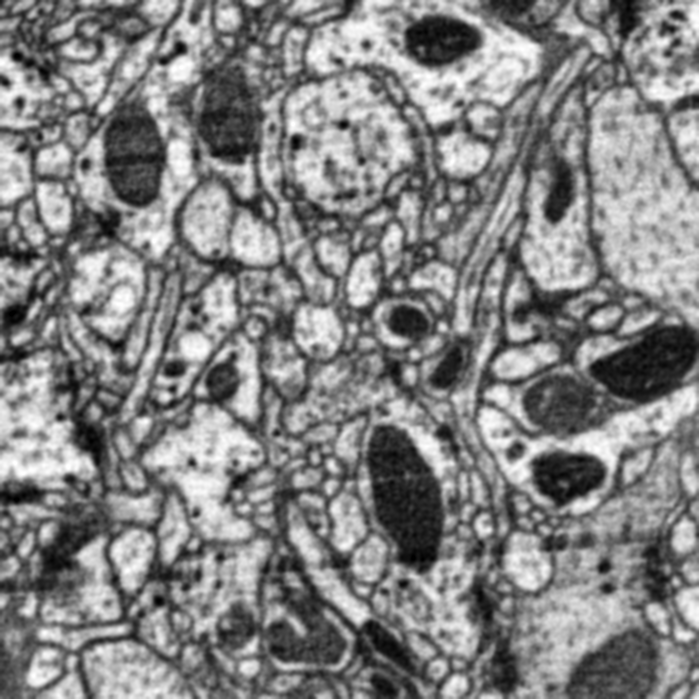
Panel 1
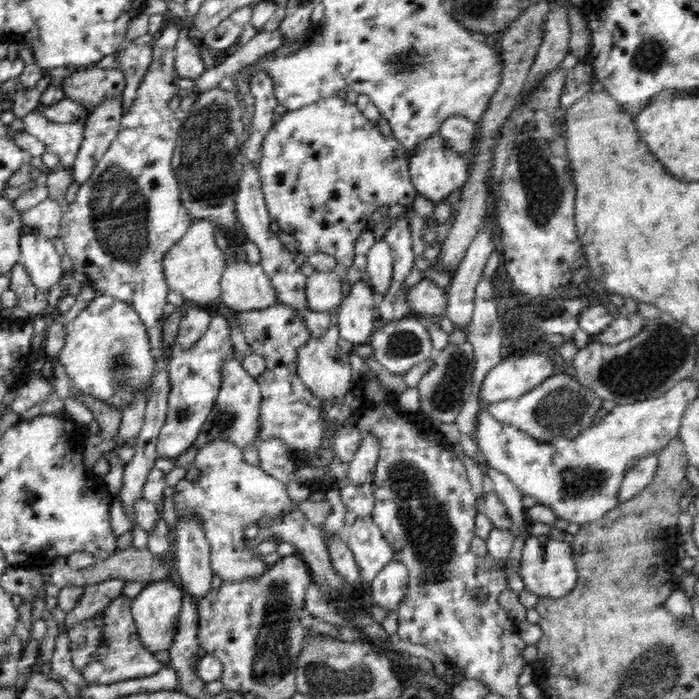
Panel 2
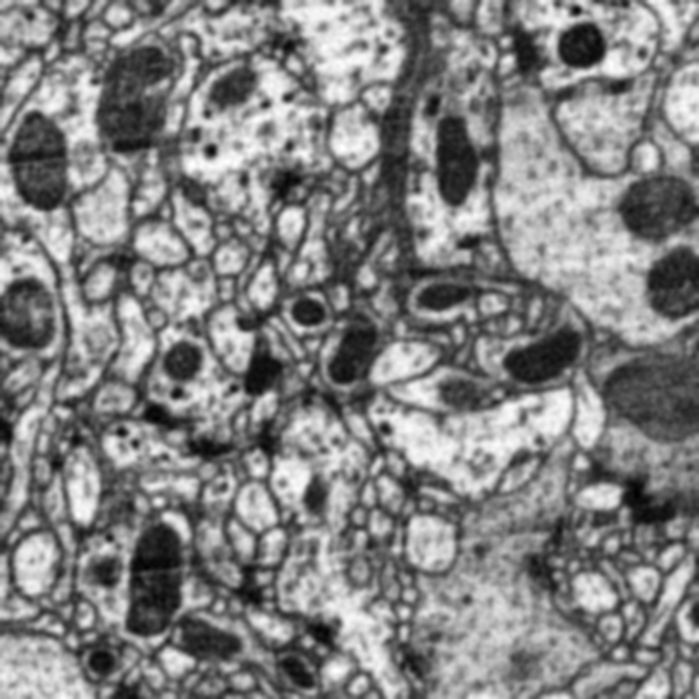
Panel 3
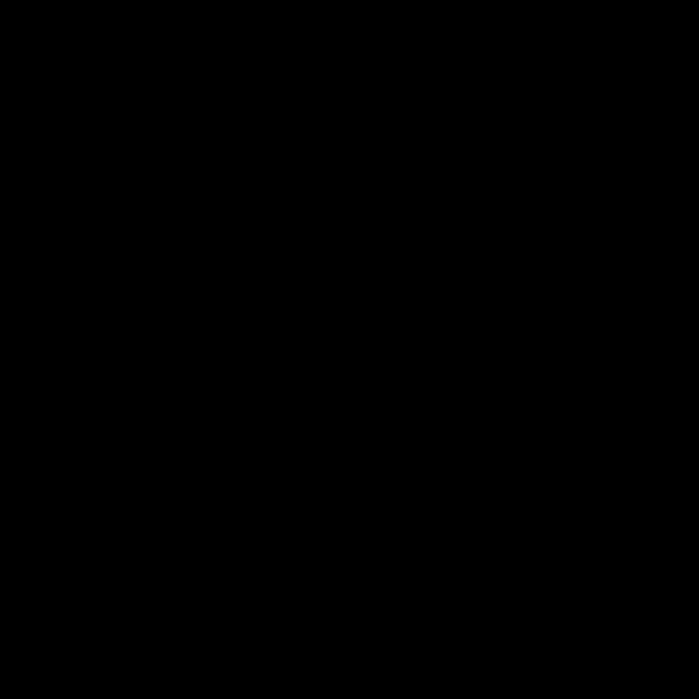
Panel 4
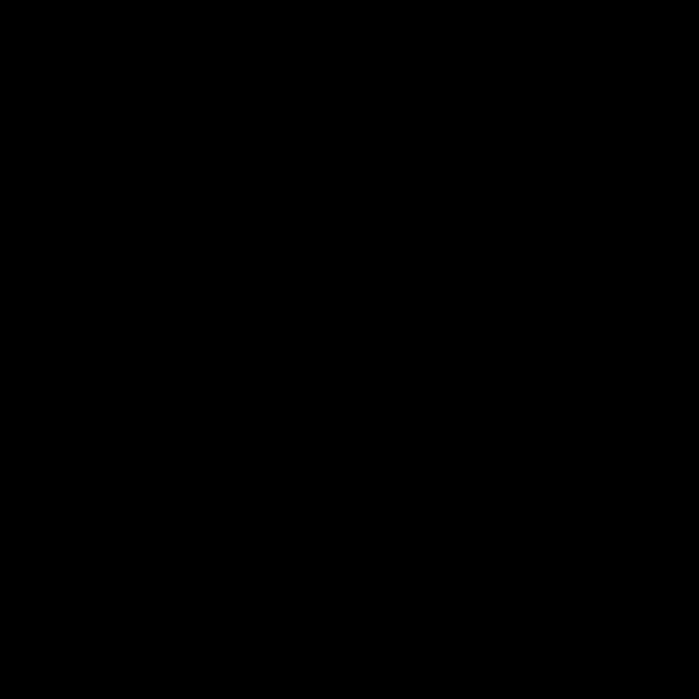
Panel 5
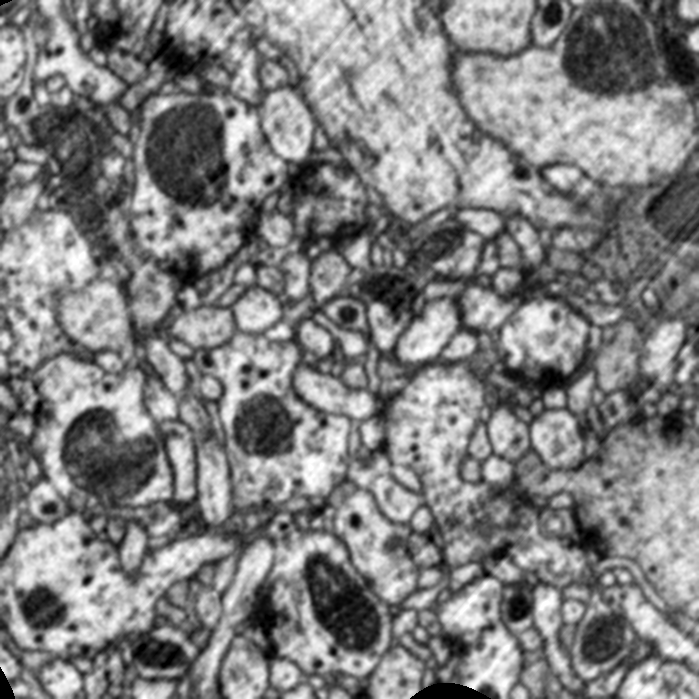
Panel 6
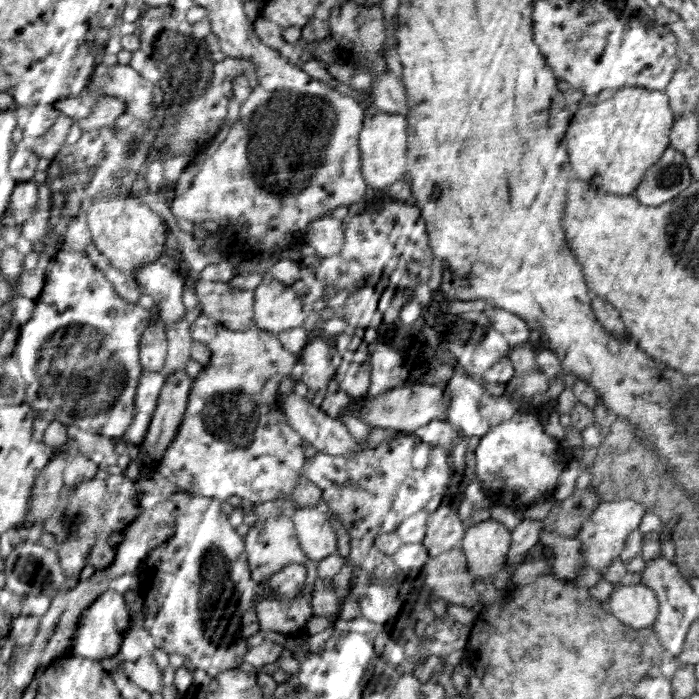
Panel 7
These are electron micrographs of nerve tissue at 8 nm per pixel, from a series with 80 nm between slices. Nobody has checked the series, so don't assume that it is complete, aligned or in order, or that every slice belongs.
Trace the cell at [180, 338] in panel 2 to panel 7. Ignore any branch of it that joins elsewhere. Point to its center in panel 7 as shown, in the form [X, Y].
[154, 345]

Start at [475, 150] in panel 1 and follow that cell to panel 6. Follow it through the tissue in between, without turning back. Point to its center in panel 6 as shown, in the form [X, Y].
[288, 120]

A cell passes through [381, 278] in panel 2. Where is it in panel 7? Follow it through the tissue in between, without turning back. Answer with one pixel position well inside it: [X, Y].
[327, 236]

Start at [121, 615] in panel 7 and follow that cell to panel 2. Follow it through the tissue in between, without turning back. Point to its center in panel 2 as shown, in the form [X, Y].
[156, 610]

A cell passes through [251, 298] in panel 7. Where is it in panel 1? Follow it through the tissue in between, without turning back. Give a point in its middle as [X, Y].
[255, 244]

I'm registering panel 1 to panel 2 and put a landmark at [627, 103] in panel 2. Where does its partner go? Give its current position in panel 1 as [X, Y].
[653, 104]

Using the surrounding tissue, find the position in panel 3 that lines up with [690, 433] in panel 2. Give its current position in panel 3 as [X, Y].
[586, 427]

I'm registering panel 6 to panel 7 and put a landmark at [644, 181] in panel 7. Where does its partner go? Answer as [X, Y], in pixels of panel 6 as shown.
[528, 33]

